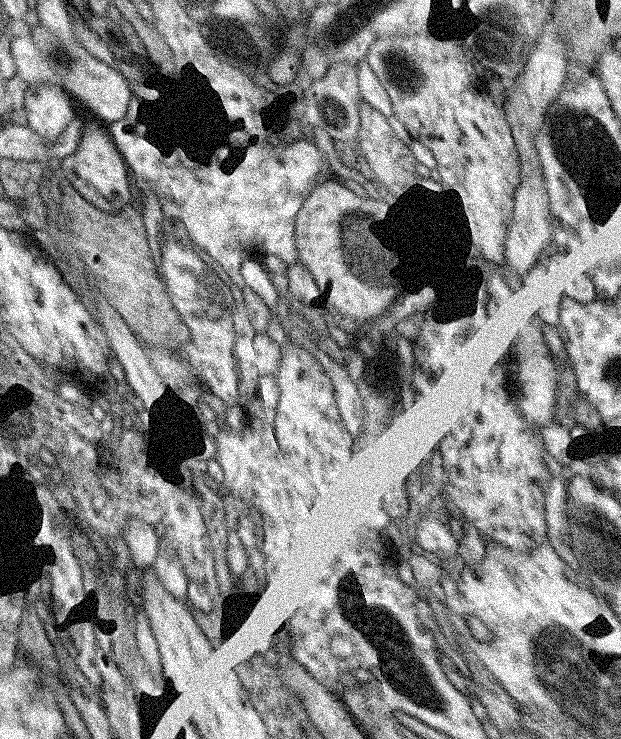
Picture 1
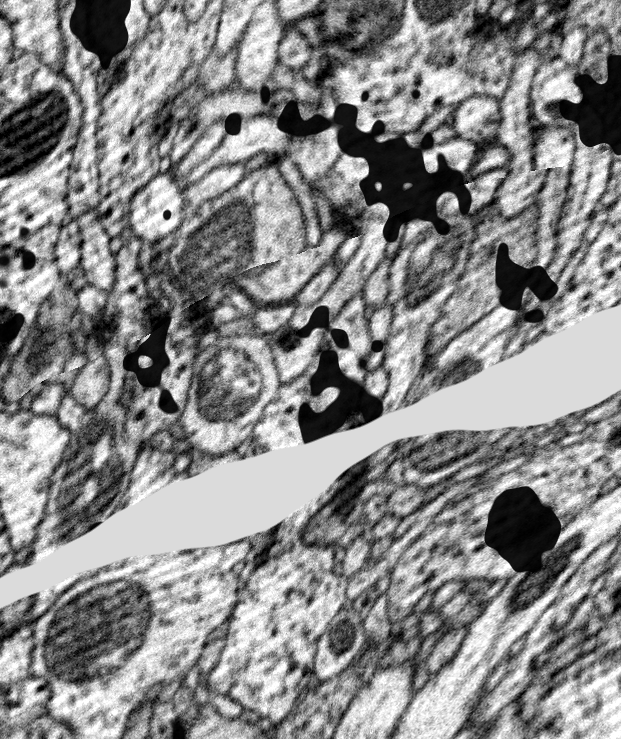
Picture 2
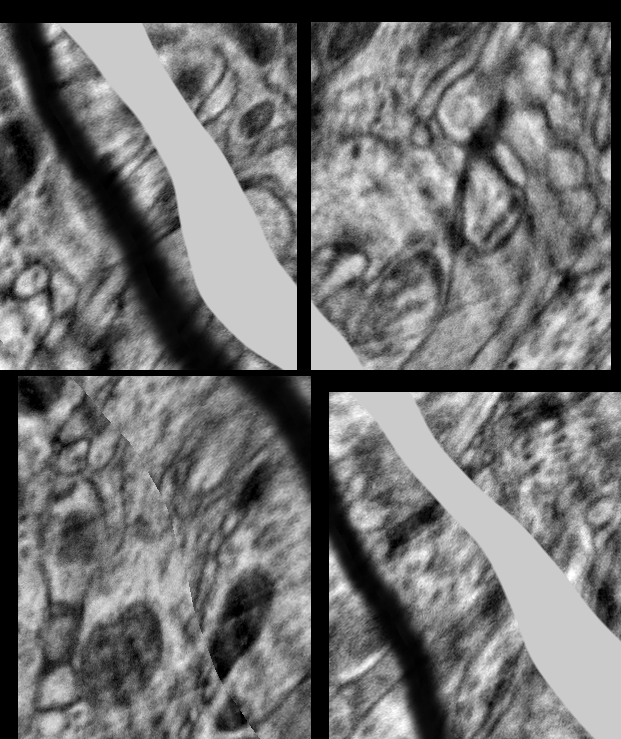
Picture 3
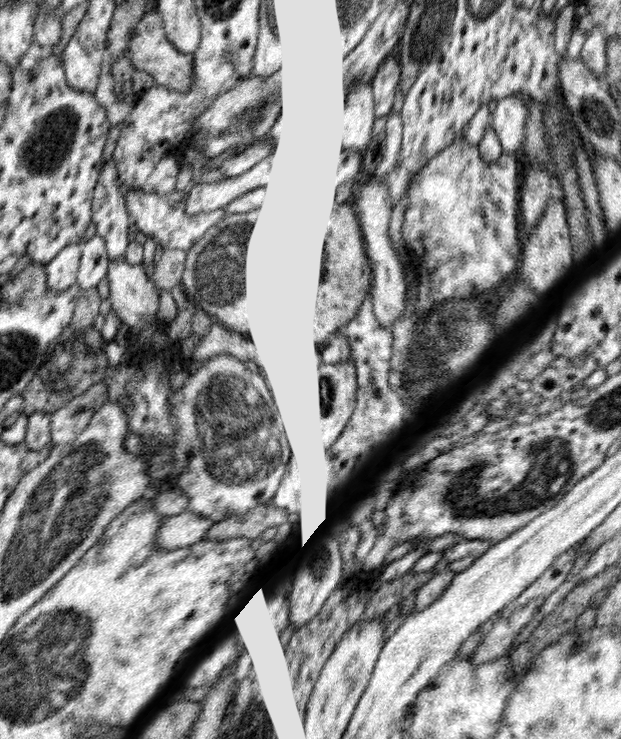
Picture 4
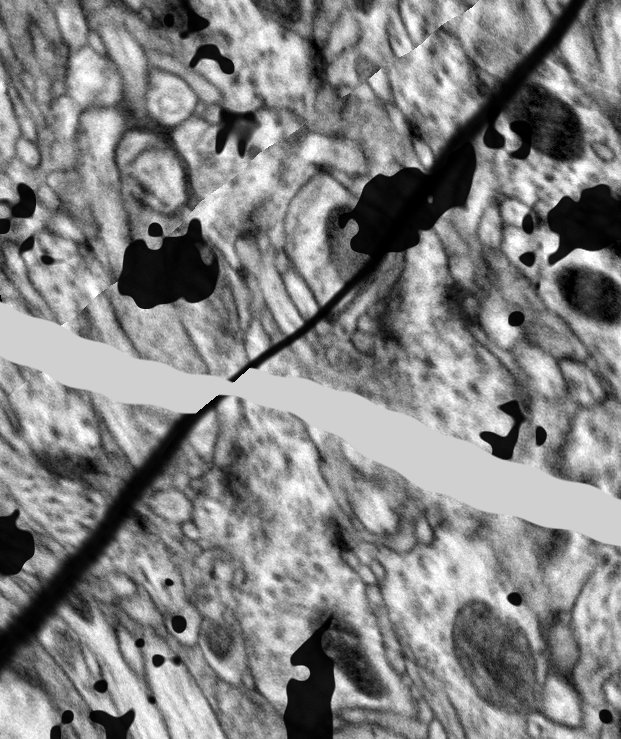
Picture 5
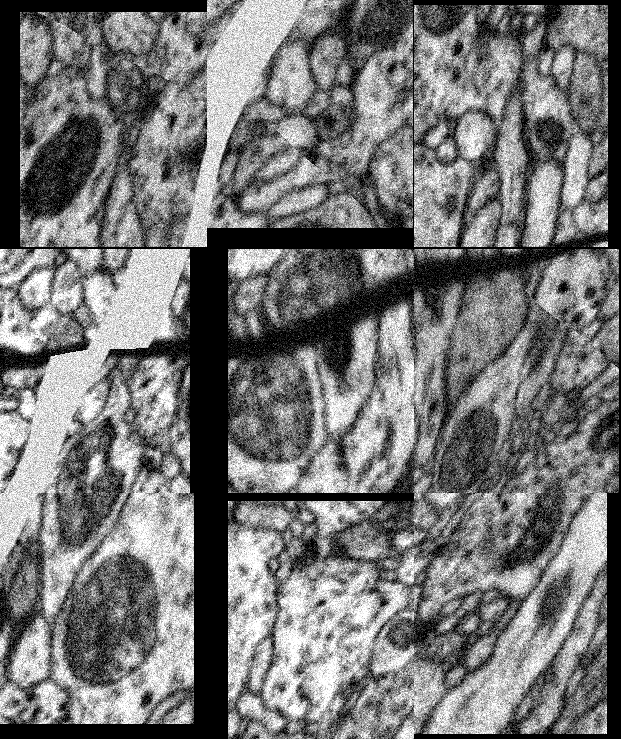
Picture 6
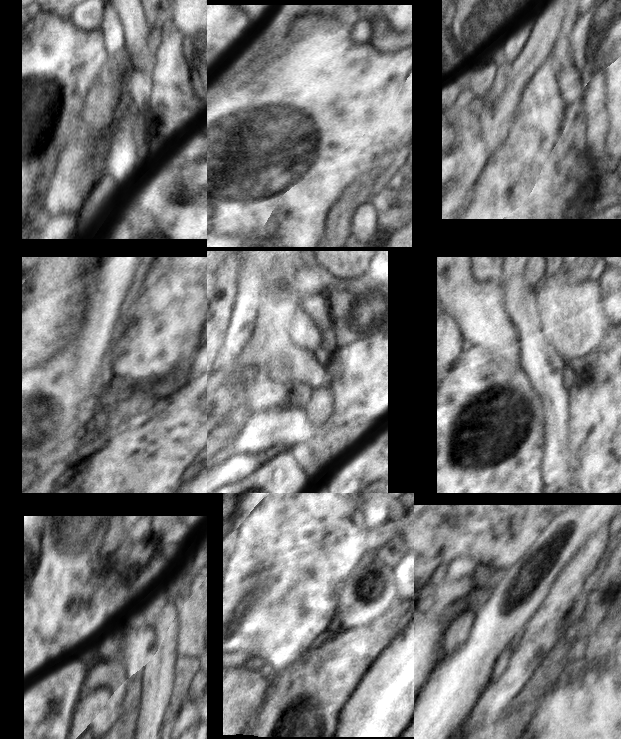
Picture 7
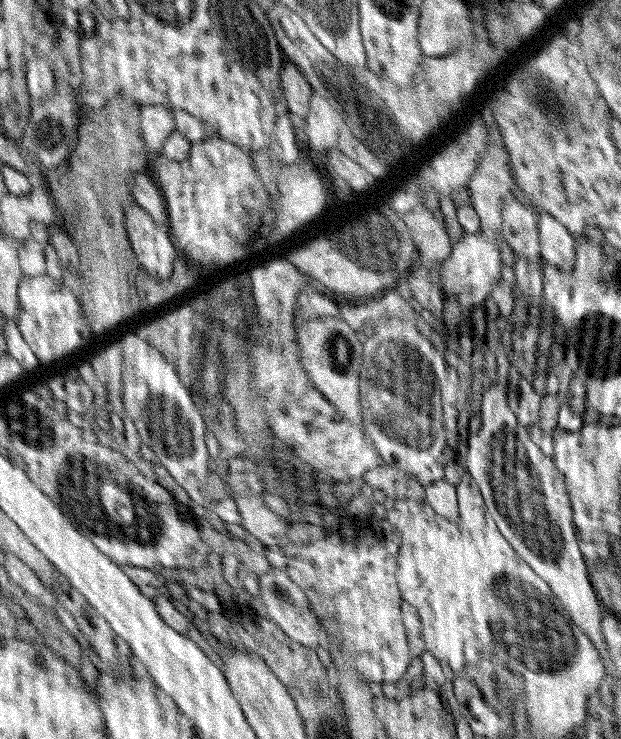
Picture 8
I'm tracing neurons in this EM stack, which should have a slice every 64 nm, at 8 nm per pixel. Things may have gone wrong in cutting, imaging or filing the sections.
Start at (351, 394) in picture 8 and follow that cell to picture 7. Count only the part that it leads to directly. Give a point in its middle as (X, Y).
(499, 107)

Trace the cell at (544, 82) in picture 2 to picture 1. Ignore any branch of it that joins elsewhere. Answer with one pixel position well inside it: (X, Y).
(33, 69)

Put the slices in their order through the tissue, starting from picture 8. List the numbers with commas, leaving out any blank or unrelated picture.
8, 4, 6, 2, 7, 5, 3, 1

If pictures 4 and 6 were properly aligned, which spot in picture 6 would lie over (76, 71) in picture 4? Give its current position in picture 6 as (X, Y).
(97, 79)

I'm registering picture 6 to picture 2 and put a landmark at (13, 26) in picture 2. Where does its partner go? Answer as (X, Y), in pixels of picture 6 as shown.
(49, 41)

